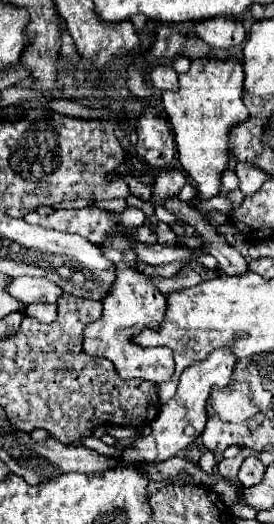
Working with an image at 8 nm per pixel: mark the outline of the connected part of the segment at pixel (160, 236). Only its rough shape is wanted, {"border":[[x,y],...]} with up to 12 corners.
{"border":[[158,222],[157,242],[165,246],[176,244],[176,234],[168,224]]}

